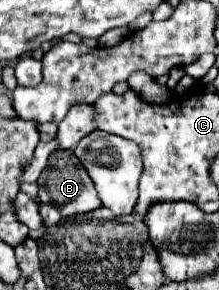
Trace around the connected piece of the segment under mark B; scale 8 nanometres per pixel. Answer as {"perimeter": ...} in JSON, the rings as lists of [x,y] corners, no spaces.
{"perimeter":[[[56,148],[56,152],[50,154],[50,160],[48,160],[46,168],[42,170],[42,176],[38,178],[38,200],[42,204],[54,204],[58,208],[58,212],[62,214],[62,218],[86,214],[86,212],[92,212],[102,206],[98,194],[96,194],[96,188],[94,188],[90,176],[86,174],[84,166],[80,164],[80,160],[74,156],[72,150],[62,150],[62,148]]]}

